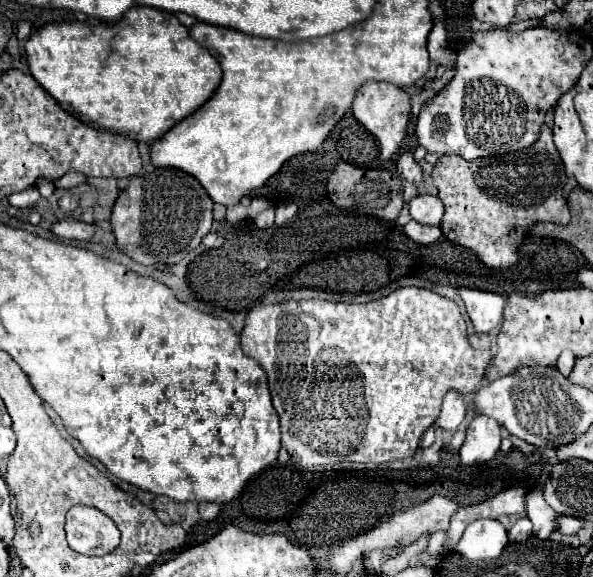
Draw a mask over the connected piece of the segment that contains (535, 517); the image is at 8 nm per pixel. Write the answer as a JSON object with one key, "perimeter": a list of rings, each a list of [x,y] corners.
{"perimeter":[[[532,490],[526,494],[526,516],[530,518],[530,522],[534,524],[534,536],[546,540],[550,534],[554,534],[554,520],[558,518],[556,512],[546,504],[546,500],[538,490]]]}

